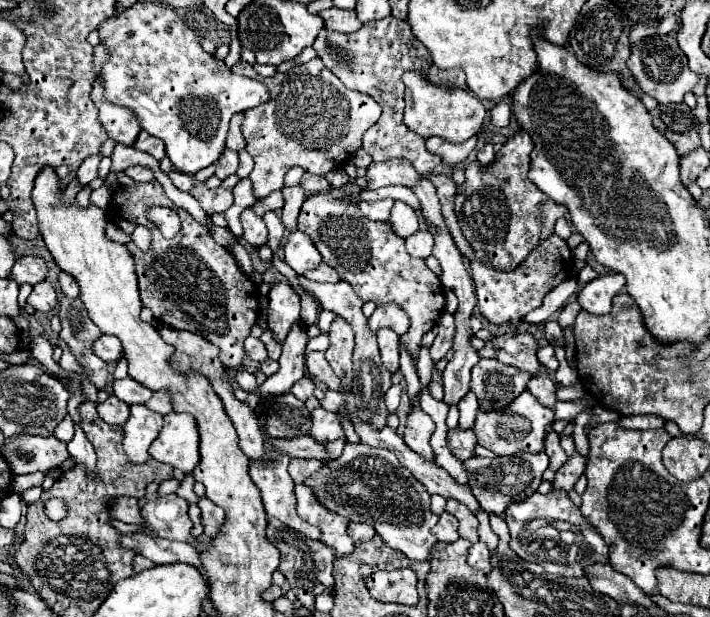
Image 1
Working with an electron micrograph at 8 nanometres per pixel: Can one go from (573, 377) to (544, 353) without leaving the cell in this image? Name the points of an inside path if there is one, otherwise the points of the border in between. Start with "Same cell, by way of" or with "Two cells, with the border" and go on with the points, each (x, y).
Two cells, with the border (551, 344), (553, 345), (555, 356), (557, 360), (559, 360), (559, 368), (553, 375)

